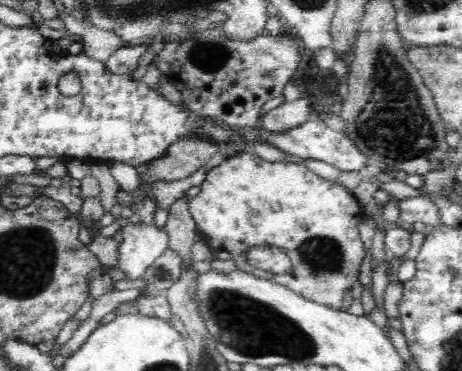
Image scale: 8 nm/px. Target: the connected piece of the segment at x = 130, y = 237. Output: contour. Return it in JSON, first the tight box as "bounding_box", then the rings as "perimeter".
{"bounding_box":[115,221,169,281],"perimeter":[[[124,221],[122,237],[118,246],[118,264],[115,266],[124,272],[126,281],[142,278],[148,267],[169,248],[169,235],[164,227],[158,229],[155,225]]]}

